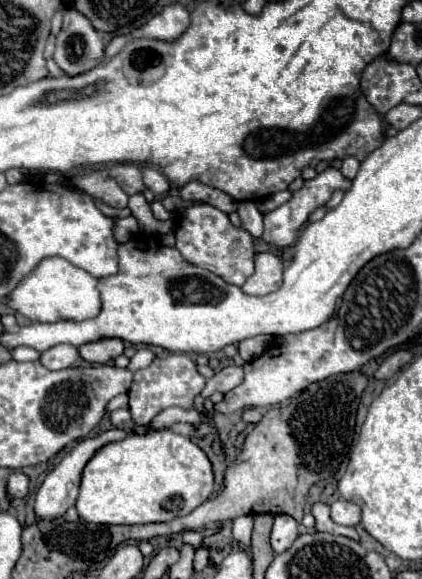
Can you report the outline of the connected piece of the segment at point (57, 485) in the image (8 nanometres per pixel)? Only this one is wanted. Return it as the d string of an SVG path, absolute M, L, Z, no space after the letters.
M114 427L114 429L108 429L108 431L104 431L104 433L100 433L100 435L92 437L92 439L80 441L80 443L46 475L44 483L40 485L40 489L38 489L38 493L36 493L36 503L34 503L36 515L38 515L40 519L60 517L70 505L76 503L78 489L80 489L80 479L82 479L82 471L84 471L86 463L94 457L94 453L96 453L100 447L104 447L104 445L108 445L108 443L114 443L114 441L122 441L122 439L126 439L126 435L134 435L134 433L136 433L134 429L124 431L124 429L116 429L116 427Z

